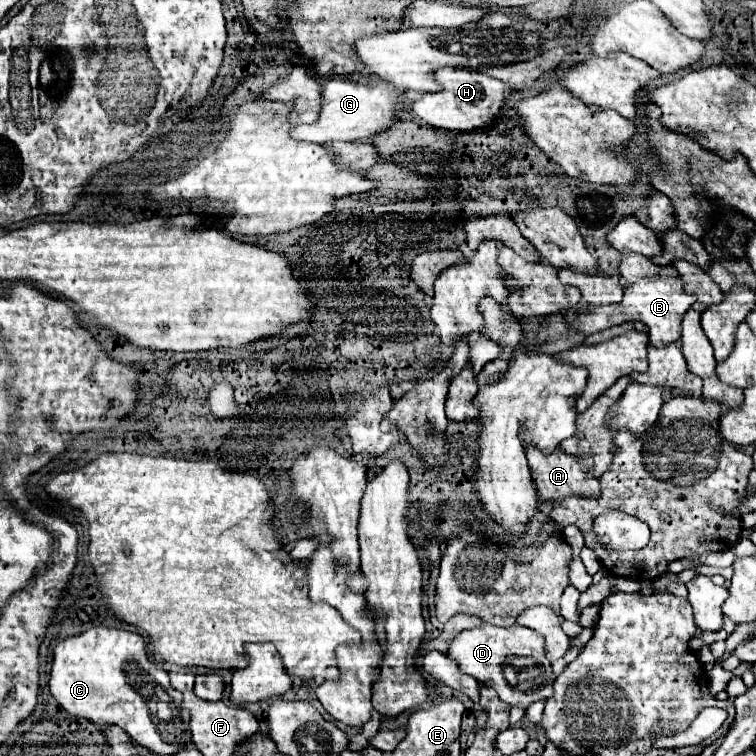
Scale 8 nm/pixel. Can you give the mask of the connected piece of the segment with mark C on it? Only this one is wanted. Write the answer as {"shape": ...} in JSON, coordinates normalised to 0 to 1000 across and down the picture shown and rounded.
{"shape":[[[120,829],[118,835],[91,843],[73,856],[70,885],[65,901],[67,919],[78,933],[107,951],[115,951],[126,959],[155,959],[160,962],[179,983],[208,999],[234,999],[237,991],[253,988],[250,970],[250,943],[239,935],[239,917],[224,906],[224,890],[208,885],[194,866],[192,848],[179,835],[144,832],[144,829]]]}

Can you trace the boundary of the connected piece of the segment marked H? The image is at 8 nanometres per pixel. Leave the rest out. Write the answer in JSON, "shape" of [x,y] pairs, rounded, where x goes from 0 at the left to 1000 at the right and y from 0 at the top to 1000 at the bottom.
{"shape":[[[610,89],[581,91],[575,102],[589,118],[581,123],[557,126],[552,134],[546,134],[544,149],[552,152],[560,163],[567,163],[581,171],[594,171],[594,173],[631,173],[631,171],[647,168],[663,152],[665,136],[676,128],[679,120],[684,120],[673,110],[665,110],[634,94],[610,91]]]}

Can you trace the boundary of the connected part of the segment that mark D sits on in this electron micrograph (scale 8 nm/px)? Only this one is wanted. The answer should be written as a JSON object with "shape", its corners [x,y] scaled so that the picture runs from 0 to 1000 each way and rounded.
{"shape":[[[642,824],[639,829],[623,832],[623,835],[610,835],[594,853],[591,869],[602,872],[607,877],[610,890],[618,890],[623,896],[628,896],[634,903],[647,906],[657,914],[657,919],[663,922],[663,927],[668,927],[673,935],[689,935],[697,938],[702,930],[708,927],[721,927],[729,922],[731,911],[702,911],[697,917],[684,914],[681,909],[676,909],[665,893],[665,882],[668,882],[668,872],[671,869],[721,869],[721,858],[718,858],[718,845],[713,843],[710,835],[697,832],[697,829],[655,829],[649,824]]]}

